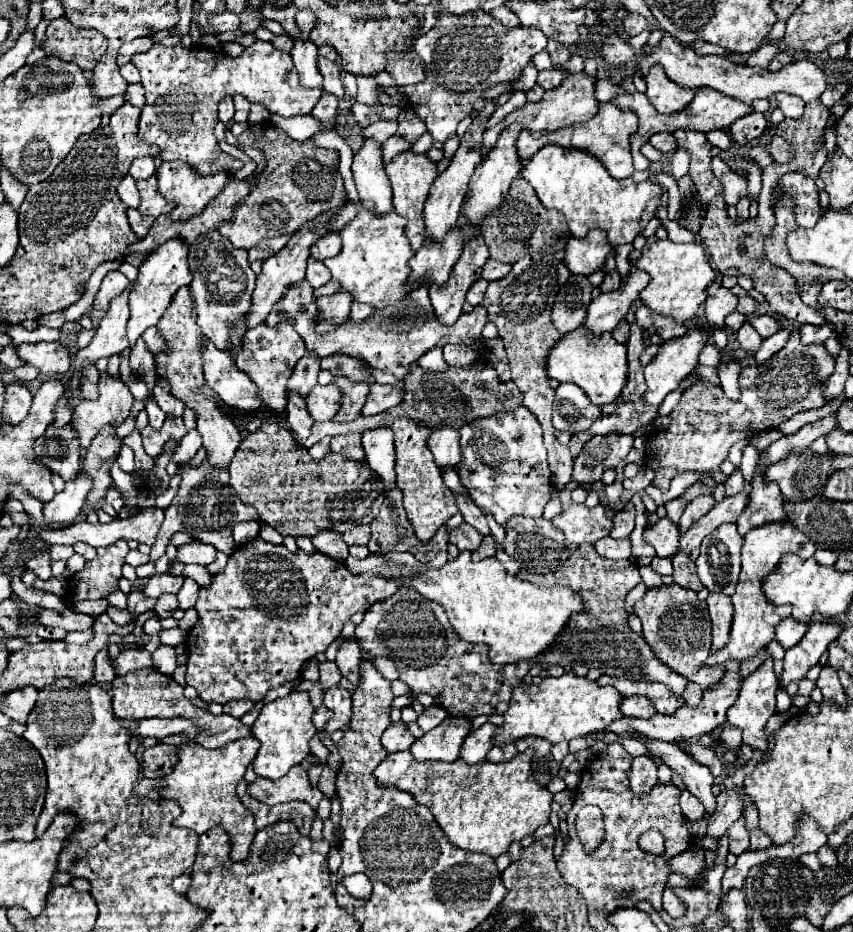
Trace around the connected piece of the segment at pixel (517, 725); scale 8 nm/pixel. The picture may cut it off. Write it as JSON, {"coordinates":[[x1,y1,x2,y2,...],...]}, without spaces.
{"coordinates":[[574,671,562,677,544,677,538,685,520,685,514,689,510,709,504,713,504,725,494,735,494,745,516,743,522,737,542,737,546,741,560,743,574,737,584,737,592,731,606,729,610,721,622,717,622,695,614,687,598,687,596,681,578,677]]}

